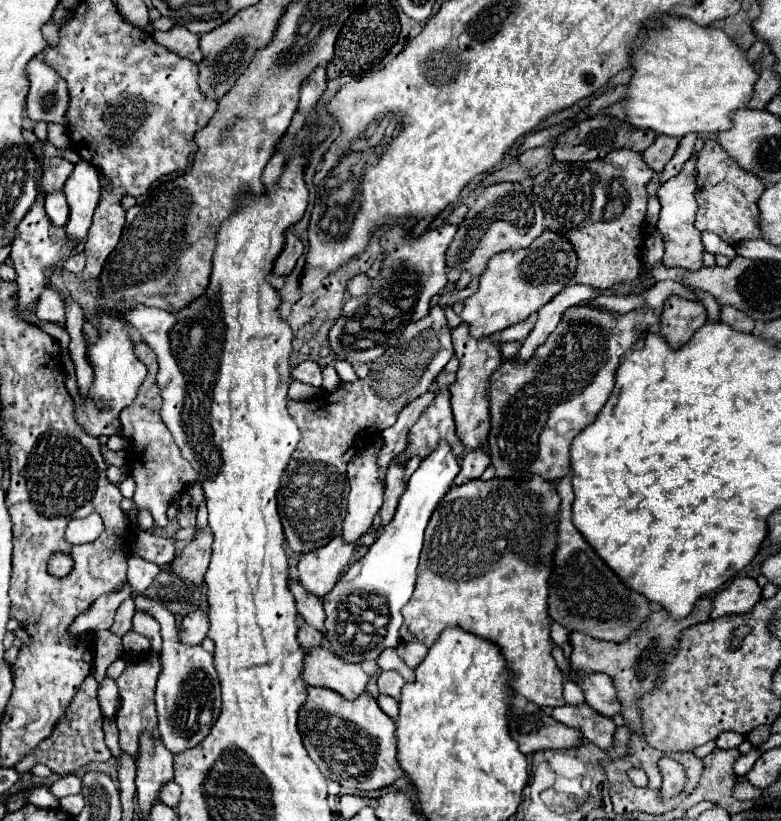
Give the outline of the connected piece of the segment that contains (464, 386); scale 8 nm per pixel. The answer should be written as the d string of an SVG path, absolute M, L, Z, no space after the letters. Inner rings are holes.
M467 324L453 328L451 336L453 336L455 356L459 360L457 382L449 388L451 408L457 422L457 436L467 448L479 448L483 442L487 442L487 434L489 434L489 378L493 370L497 370L503 362L501 346L493 338L475 340L469 334Z

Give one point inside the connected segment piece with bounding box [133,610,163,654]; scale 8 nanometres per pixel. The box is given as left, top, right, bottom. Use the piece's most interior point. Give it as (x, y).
(143, 623)

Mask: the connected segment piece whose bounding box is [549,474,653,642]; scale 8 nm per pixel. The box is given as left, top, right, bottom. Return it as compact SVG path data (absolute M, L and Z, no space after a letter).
M571 474L557 482L557 492L561 496L559 510L559 548L555 552L555 570L549 580L549 616L565 626L569 632L579 630L599 640L623 642L633 632L637 632L653 612L653 604L639 592L623 584L623 580L597 556L597 552L587 544L579 530L571 522Z

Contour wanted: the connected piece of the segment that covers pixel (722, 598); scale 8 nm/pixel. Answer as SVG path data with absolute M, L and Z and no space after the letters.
M735 578L725 590L721 590L715 596L711 618L749 612L759 598L761 598L761 588L753 578Z

